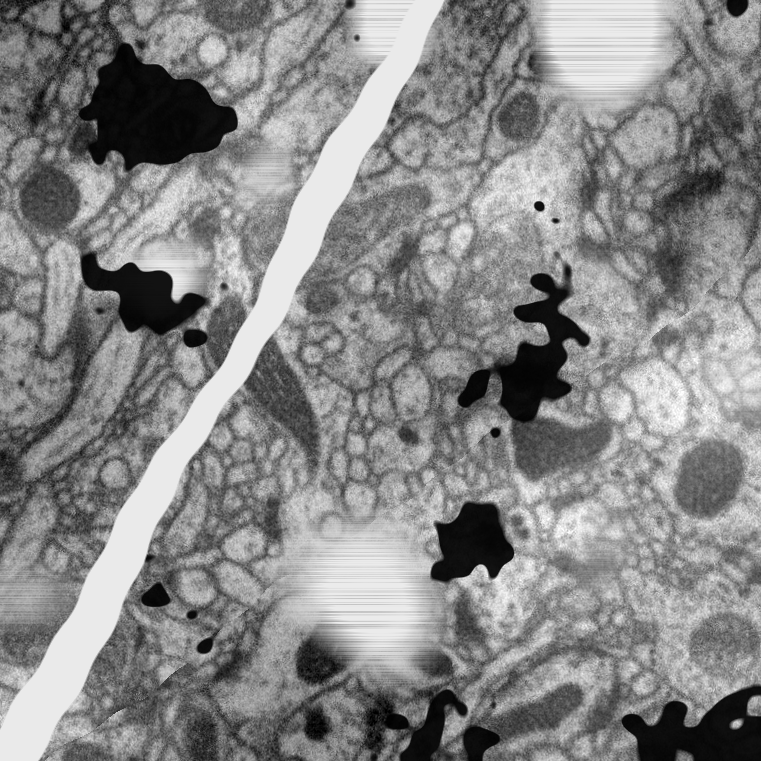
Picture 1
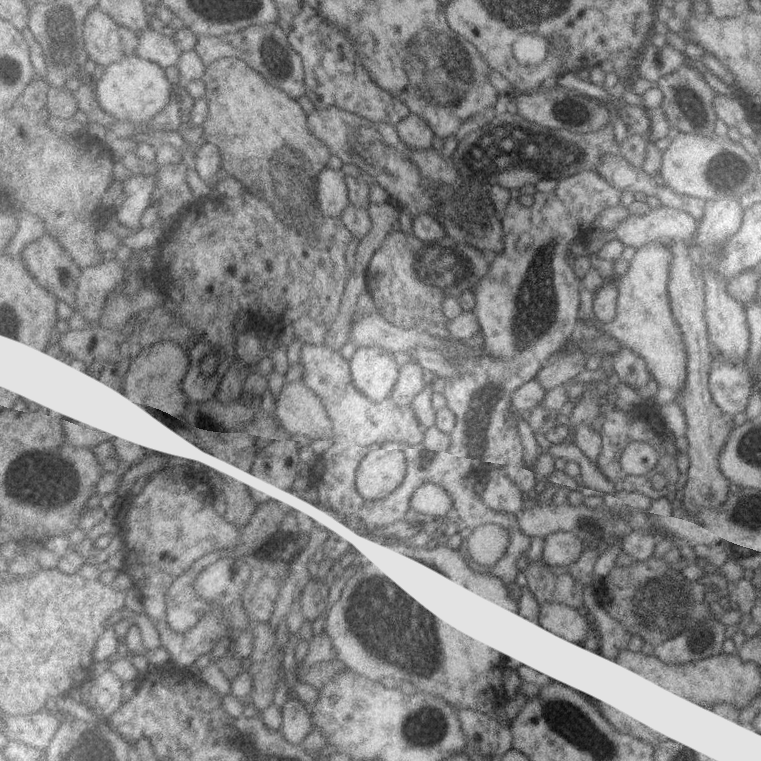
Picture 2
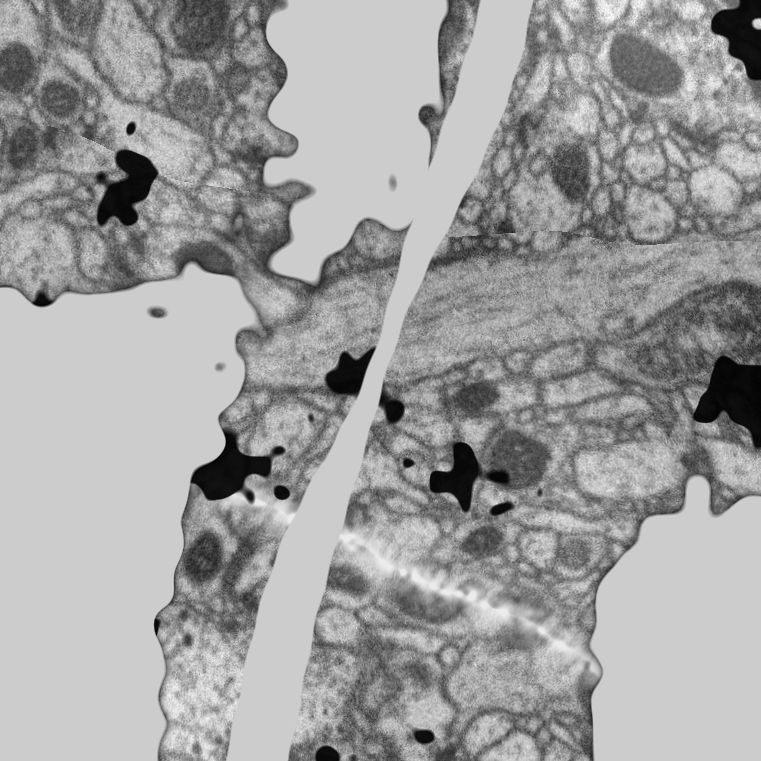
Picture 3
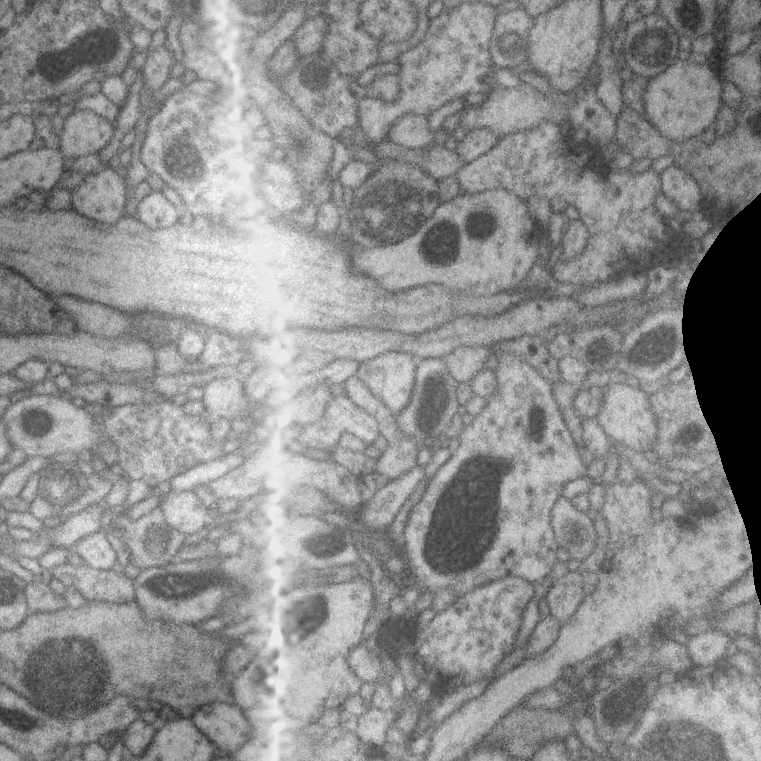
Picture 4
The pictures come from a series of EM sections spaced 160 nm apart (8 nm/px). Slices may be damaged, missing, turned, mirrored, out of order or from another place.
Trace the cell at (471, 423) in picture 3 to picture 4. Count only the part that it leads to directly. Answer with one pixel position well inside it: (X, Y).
(225, 397)

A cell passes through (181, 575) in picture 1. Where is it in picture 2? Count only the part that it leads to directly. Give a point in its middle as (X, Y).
(562, 548)

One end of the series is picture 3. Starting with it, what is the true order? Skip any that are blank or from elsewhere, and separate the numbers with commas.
3, 4, 2, 1

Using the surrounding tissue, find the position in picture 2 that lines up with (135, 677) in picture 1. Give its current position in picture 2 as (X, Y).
(614, 634)

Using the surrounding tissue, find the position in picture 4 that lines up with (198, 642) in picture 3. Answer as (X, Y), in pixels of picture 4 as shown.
(464, 612)

